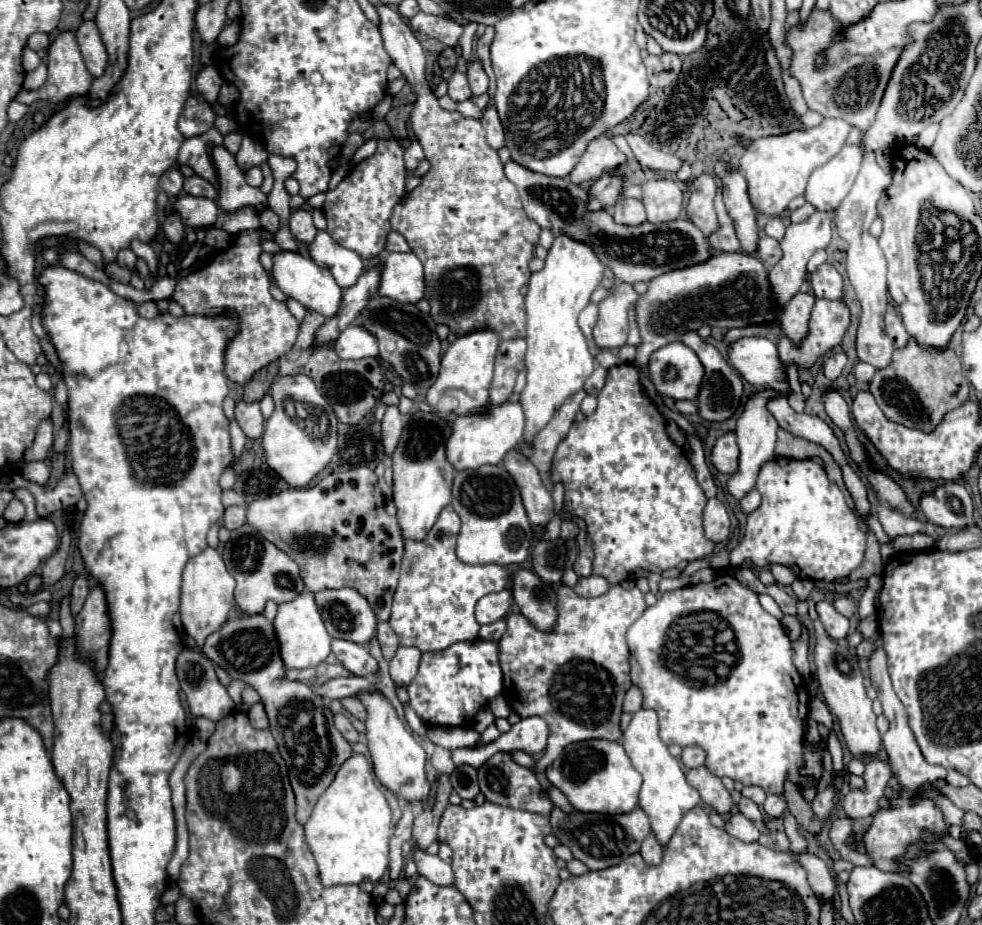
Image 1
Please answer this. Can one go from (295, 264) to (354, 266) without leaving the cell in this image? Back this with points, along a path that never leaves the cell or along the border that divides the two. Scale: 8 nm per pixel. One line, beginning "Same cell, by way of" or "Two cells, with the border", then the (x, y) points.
Two cells, with the border (305, 253), (320, 267), (327, 267), (332, 272), (336, 283), (343, 290)

